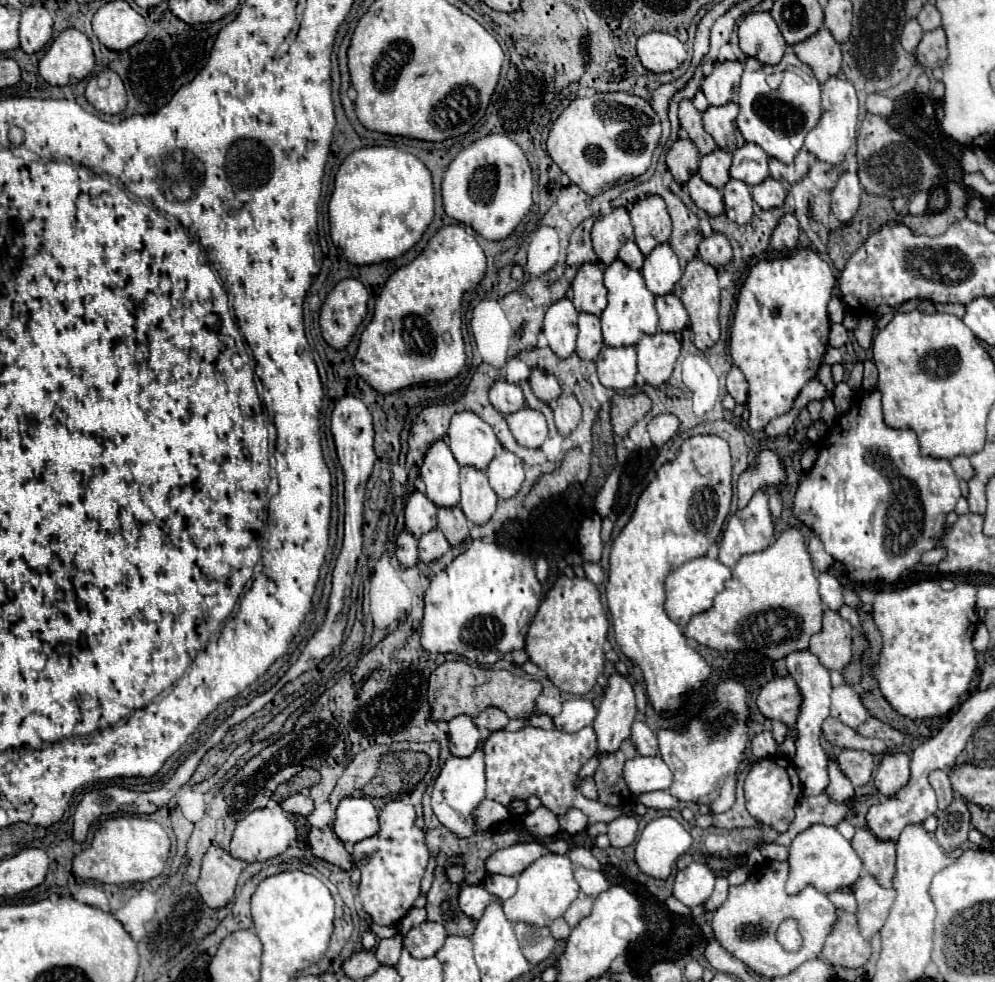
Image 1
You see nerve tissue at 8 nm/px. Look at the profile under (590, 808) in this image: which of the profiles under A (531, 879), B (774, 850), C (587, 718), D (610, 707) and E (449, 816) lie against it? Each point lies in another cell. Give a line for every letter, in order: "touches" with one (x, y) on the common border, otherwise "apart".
A: apart
B: apart
C: touches (574, 731)
D: touches (593, 754)
E: touches (484, 770)

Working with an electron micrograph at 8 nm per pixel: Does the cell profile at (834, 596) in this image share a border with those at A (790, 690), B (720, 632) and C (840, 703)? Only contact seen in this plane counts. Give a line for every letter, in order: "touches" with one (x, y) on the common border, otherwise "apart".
A: apart
B: touches (819, 592)
C: apart

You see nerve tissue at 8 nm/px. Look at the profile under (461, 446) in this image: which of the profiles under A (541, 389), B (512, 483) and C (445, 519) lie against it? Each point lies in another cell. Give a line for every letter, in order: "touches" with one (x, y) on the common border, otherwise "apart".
A: apart
B: touches (492, 459)
C: apart

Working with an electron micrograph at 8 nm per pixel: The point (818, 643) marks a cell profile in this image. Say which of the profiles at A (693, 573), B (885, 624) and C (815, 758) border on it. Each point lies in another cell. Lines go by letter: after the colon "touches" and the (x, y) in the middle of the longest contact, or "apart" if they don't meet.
A: apart
B: apart
C: touches (818, 659)

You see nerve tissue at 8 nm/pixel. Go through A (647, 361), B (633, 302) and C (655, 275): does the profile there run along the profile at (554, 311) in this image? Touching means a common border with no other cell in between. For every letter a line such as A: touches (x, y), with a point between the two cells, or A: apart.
A: apart
B: apart
C: apart

